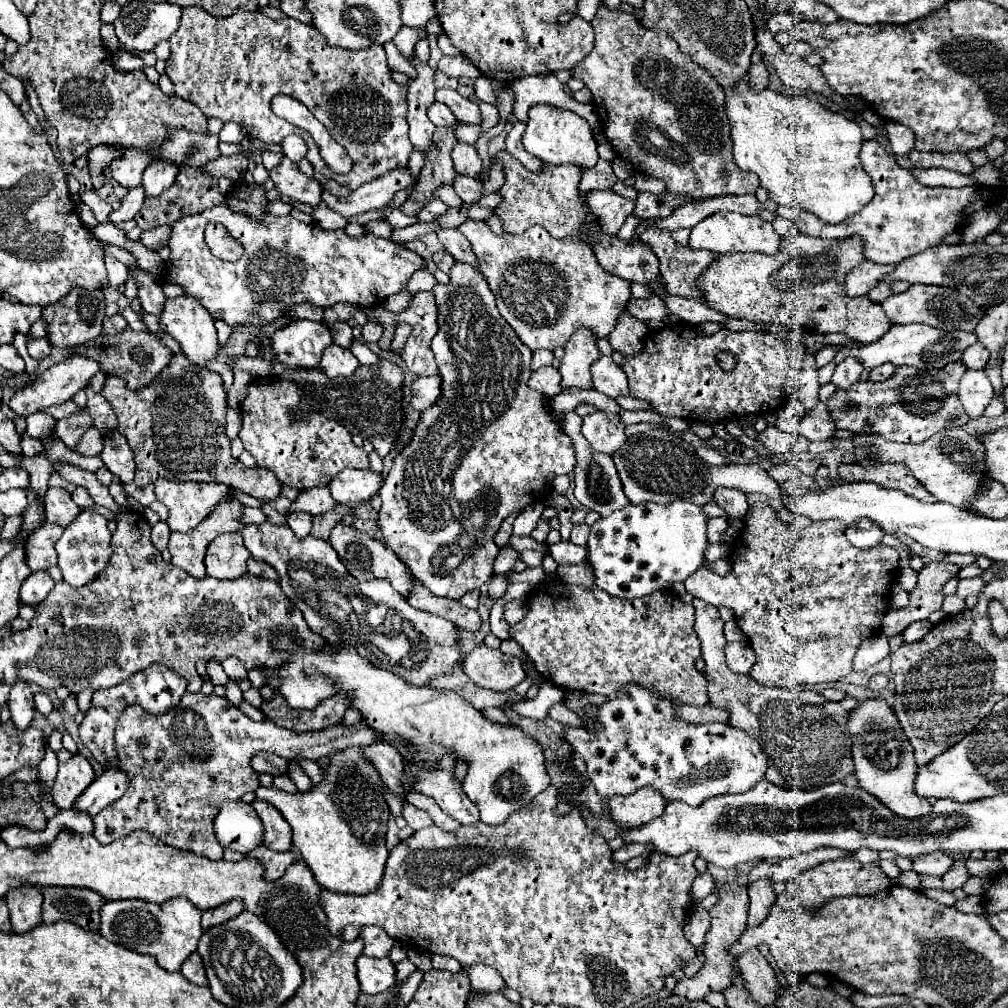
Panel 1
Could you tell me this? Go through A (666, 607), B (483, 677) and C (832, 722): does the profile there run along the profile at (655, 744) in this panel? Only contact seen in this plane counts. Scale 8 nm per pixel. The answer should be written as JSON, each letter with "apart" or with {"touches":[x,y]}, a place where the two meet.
{"A":{"touches":[649,686]},"B":"apart","C":{"touches":[755,742]}}

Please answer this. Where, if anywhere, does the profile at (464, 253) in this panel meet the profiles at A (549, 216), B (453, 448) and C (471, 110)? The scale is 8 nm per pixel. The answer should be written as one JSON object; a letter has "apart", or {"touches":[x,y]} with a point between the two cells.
{"A":"apart","B":{"touches":[468,265]},"C":"apart"}

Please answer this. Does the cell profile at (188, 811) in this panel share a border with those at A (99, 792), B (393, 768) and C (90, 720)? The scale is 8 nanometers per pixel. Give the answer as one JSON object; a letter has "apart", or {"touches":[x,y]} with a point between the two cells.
{"A":{"touches":[121,795]},"B":{"touches":[373,743]},"C":{"touches":[146,711]}}

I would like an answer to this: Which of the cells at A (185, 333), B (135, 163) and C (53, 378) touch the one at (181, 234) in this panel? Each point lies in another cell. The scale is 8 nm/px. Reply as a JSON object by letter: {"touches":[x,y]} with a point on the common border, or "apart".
{"A":{"touches":[201,304]},"B":"apart","C":"apart"}

